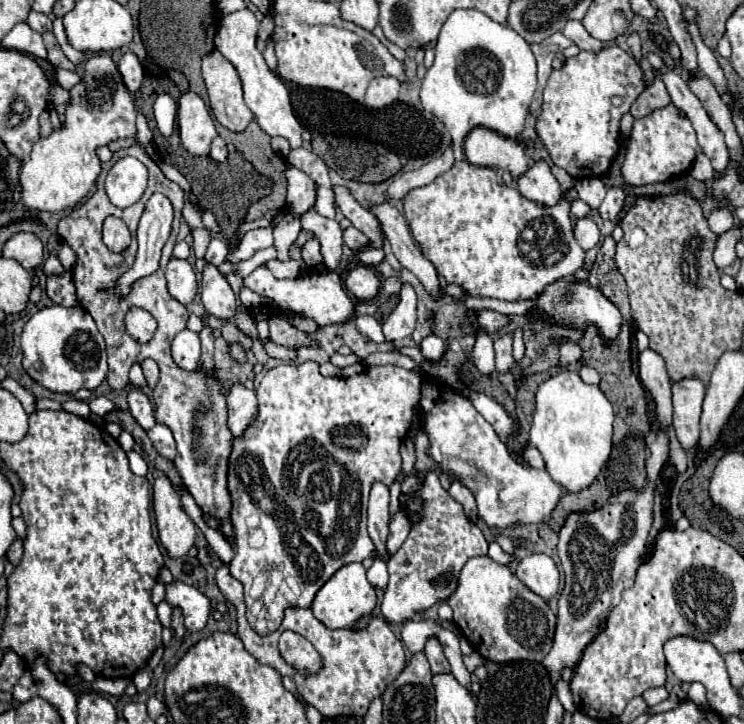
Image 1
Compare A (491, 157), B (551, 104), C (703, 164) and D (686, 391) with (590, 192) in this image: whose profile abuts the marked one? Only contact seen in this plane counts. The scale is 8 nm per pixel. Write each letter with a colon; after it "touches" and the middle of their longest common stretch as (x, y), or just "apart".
A: apart
B: touches (587, 177)
C: apart
D: apart

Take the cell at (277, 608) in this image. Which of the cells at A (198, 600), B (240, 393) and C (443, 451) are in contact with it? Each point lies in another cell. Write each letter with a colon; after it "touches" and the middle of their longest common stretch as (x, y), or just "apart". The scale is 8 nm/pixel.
A: apart
B: touches (252, 418)
C: touches (420, 392)

